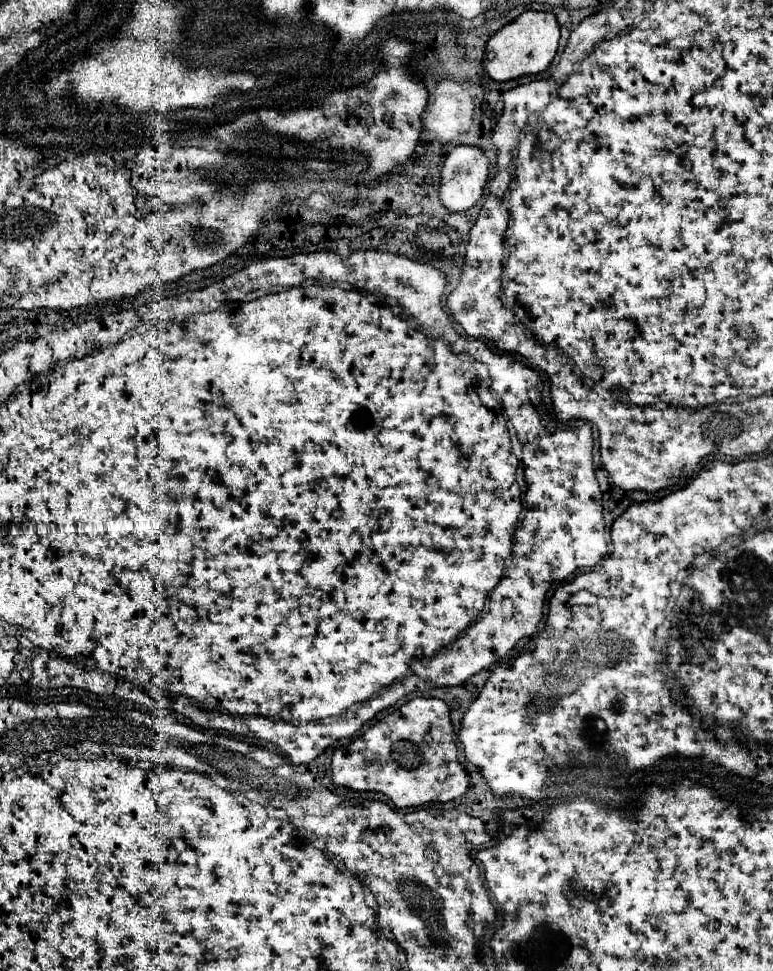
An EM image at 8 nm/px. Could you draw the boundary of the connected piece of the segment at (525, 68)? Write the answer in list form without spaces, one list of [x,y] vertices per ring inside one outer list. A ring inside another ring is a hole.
[[[527,10],[507,26],[503,26],[491,40],[487,42],[487,52],[495,52],[493,60],[483,60],[487,74],[493,80],[515,80],[519,76],[539,74],[549,68],[557,54],[559,44],[559,24],[553,12],[535,12]]]

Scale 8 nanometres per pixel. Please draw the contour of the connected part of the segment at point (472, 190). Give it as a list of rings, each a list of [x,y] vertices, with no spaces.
[[[457,146],[443,164],[443,184],[439,198],[453,212],[469,210],[477,204],[489,178],[489,160],[477,146]]]

